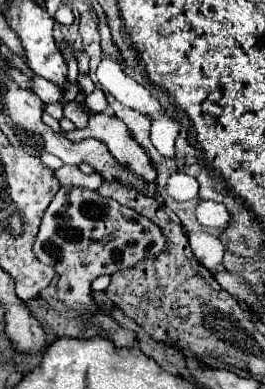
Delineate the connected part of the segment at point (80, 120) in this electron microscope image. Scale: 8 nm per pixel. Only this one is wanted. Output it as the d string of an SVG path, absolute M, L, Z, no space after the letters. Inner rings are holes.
M75 101L69 102L65 104L63 111L64 117L67 117L69 121L73 121L77 129L83 129L87 125L89 115L83 111L83 105L77 105Z

